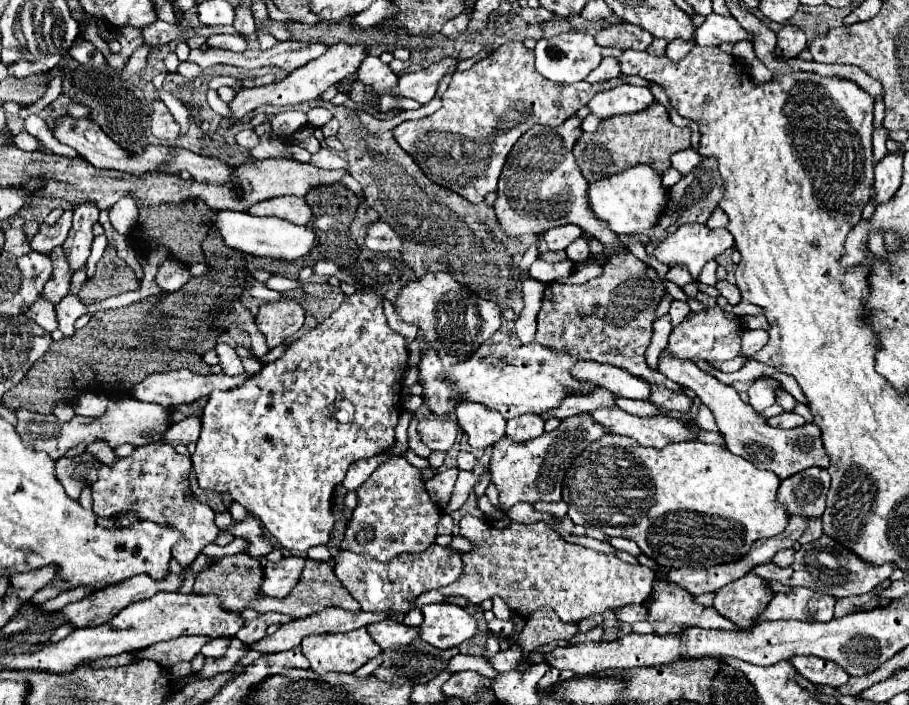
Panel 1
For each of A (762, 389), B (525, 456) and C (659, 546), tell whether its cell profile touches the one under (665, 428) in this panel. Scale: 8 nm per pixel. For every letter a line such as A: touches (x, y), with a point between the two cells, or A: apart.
A: apart
B: touches (596, 423)
C: touches (649, 446)

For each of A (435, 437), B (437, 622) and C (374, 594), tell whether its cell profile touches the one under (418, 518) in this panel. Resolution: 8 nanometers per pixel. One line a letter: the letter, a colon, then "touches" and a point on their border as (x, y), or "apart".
A: apart
B: apart
C: touches (386, 560)

